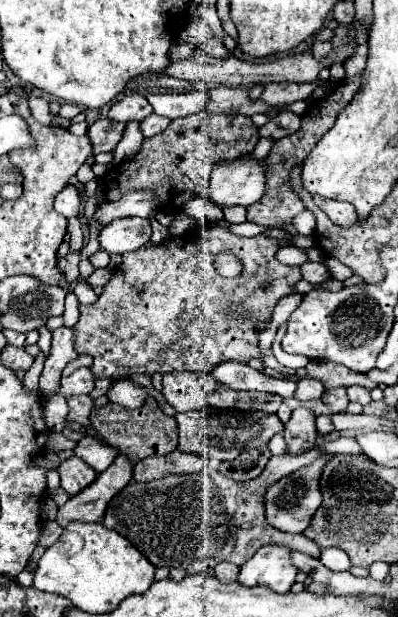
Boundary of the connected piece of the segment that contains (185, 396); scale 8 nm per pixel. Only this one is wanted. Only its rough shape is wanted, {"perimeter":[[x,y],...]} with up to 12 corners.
{"perimeter":[[202,372],[164,374],[176,412],[202,410],[222,386]]}

